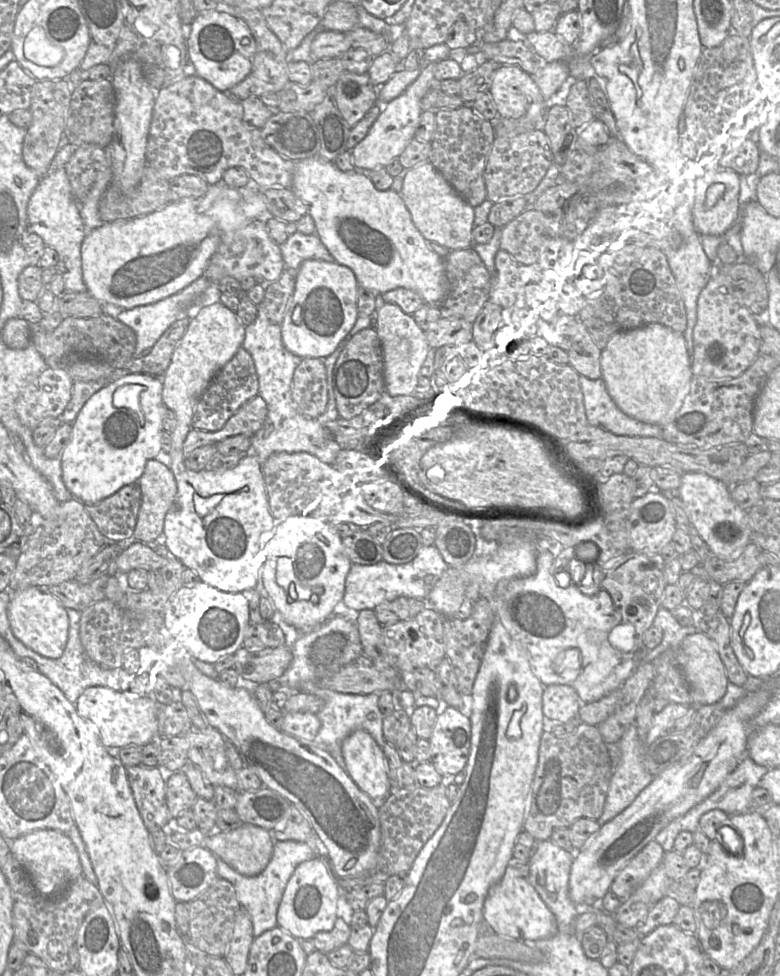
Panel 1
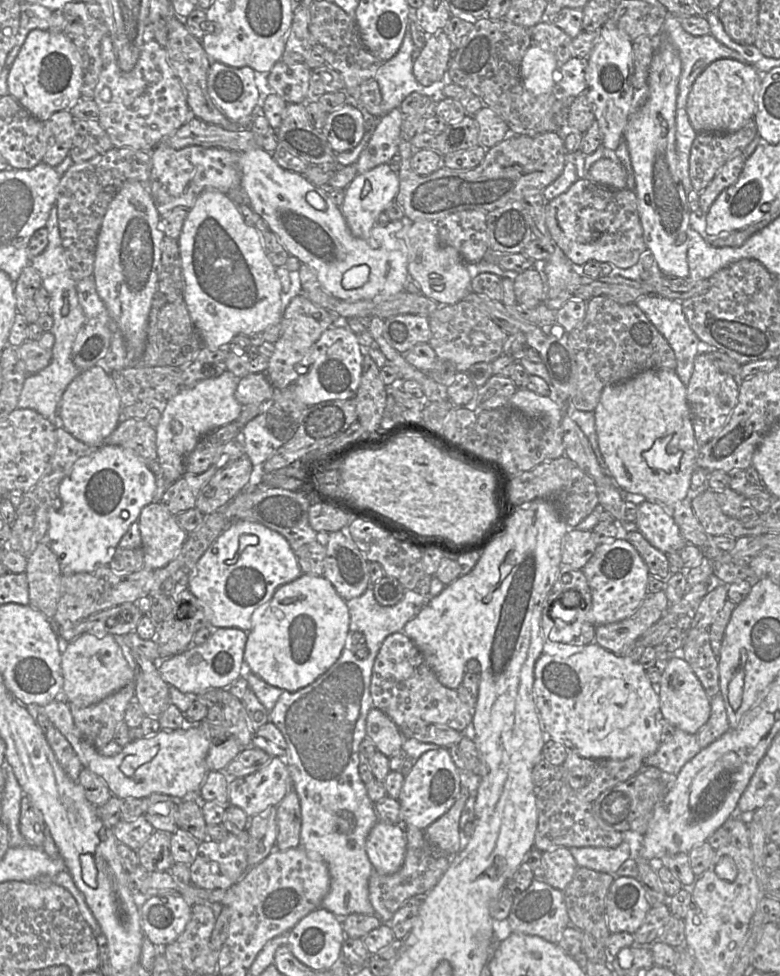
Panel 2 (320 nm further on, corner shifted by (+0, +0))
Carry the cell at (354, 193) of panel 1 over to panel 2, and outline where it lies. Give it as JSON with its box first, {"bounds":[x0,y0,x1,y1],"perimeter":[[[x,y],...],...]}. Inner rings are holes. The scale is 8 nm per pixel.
{"bounds":[239,147,410,301],"perimeter":[[[254,147],[239,153],[241,172],[241,189],[248,198],[251,209],[258,214],[277,235],[289,255],[295,256],[301,263],[310,266],[317,275],[320,287],[331,296],[344,301],[371,300],[377,297],[392,297],[405,291],[410,279],[408,272],[409,249],[406,218],[390,221],[385,226],[376,224],[367,239],[352,235],[341,208],[334,203],[325,210],[313,208],[306,195],[316,187],[300,173],[285,170],[280,167],[273,155],[262,147]],[[356,265],[366,265],[369,268],[368,281],[361,287],[346,290],[342,286],[342,278],[347,270]]]}

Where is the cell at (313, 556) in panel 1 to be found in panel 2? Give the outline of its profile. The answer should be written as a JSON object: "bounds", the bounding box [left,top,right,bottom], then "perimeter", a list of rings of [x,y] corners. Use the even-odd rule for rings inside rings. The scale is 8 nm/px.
{"bounds":[244,574,350,692],"perimeter":[[[302,574],[281,586],[266,603],[265,613],[248,632],[244,650],[245,667],[267,684],[282,691],[295,692],[313,683],[341,656],[350,630],[350,612],[345,601],[324,576]]]}

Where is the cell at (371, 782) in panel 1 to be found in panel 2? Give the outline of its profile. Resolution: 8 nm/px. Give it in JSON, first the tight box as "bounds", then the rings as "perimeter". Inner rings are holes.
{"bounds":[366,821,406,875],"perimeter":[[[377,821],[366,839],[366,852],[373,869],[383,875],[399,871],[405,860],[406,844],[403,825]]]}

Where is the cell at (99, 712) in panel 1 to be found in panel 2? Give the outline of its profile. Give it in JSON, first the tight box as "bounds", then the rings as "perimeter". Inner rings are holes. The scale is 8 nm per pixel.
{"bounds":[44,696,211,800],"perimeter":[[[61,696],[45,705],[44,712],[70,742],[81,765],[102,778],[111,794],[121,799],[148,798],[153,794],[162,794],[182,800],[198,794],[209,771],[206,756],[211,740],[196,725],[173,731],[160,729],[155,736],[130,741],[118,754],[106,757],[80,737],[69,704]]]}

